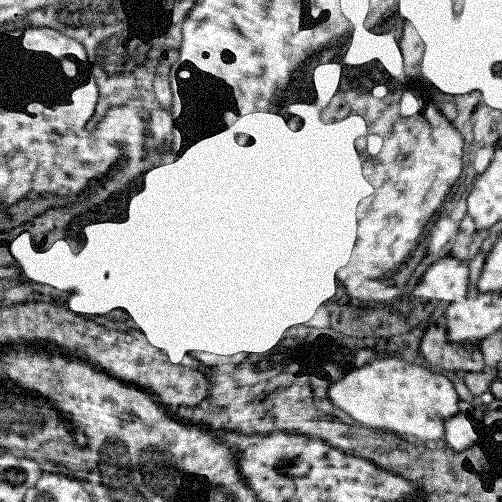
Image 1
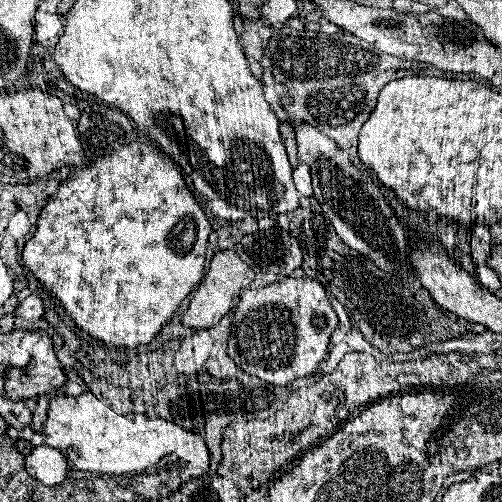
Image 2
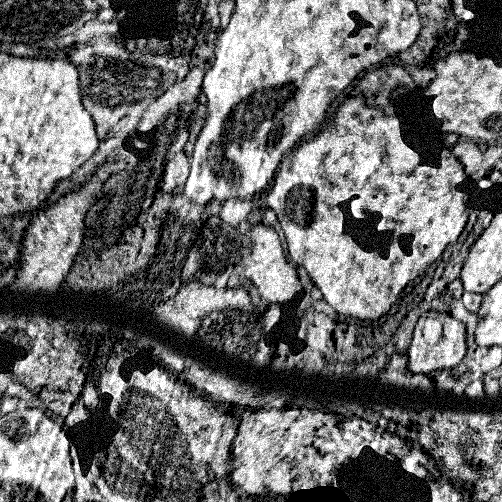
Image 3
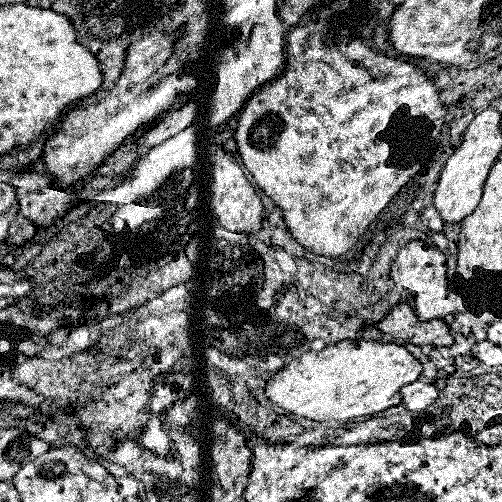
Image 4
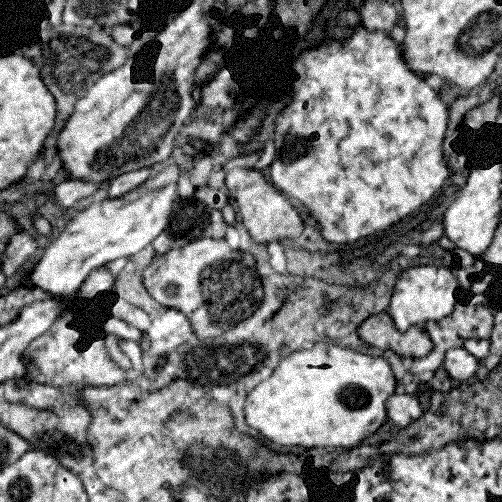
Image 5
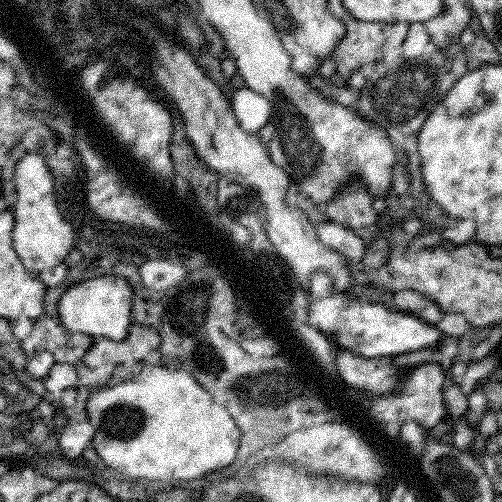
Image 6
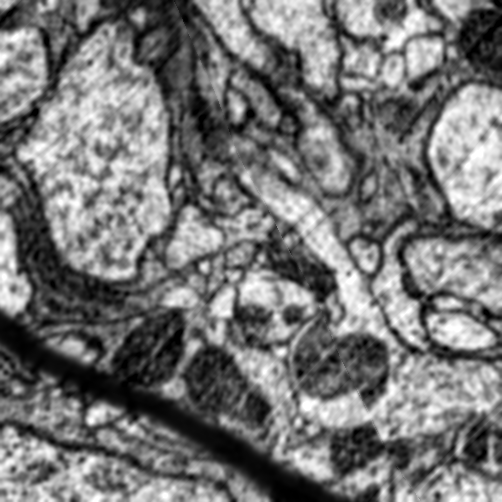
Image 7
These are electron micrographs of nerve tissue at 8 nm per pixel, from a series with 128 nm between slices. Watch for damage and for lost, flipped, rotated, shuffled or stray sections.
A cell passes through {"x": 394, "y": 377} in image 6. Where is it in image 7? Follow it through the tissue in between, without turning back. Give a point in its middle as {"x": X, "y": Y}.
{"x": 402, "y": 313}

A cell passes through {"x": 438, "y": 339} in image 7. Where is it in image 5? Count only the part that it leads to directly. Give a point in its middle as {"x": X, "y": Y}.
{"x": 122, "y": 226}

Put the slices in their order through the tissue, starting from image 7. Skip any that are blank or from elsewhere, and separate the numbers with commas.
7, 6, 5, 4, 3, 2, 1

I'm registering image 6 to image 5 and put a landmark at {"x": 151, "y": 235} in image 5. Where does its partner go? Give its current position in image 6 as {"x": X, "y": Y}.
{"x": 301, "y": 295}

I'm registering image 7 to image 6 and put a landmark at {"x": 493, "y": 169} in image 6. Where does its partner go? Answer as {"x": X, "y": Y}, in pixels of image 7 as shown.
{"x": 495, "y": 184}

